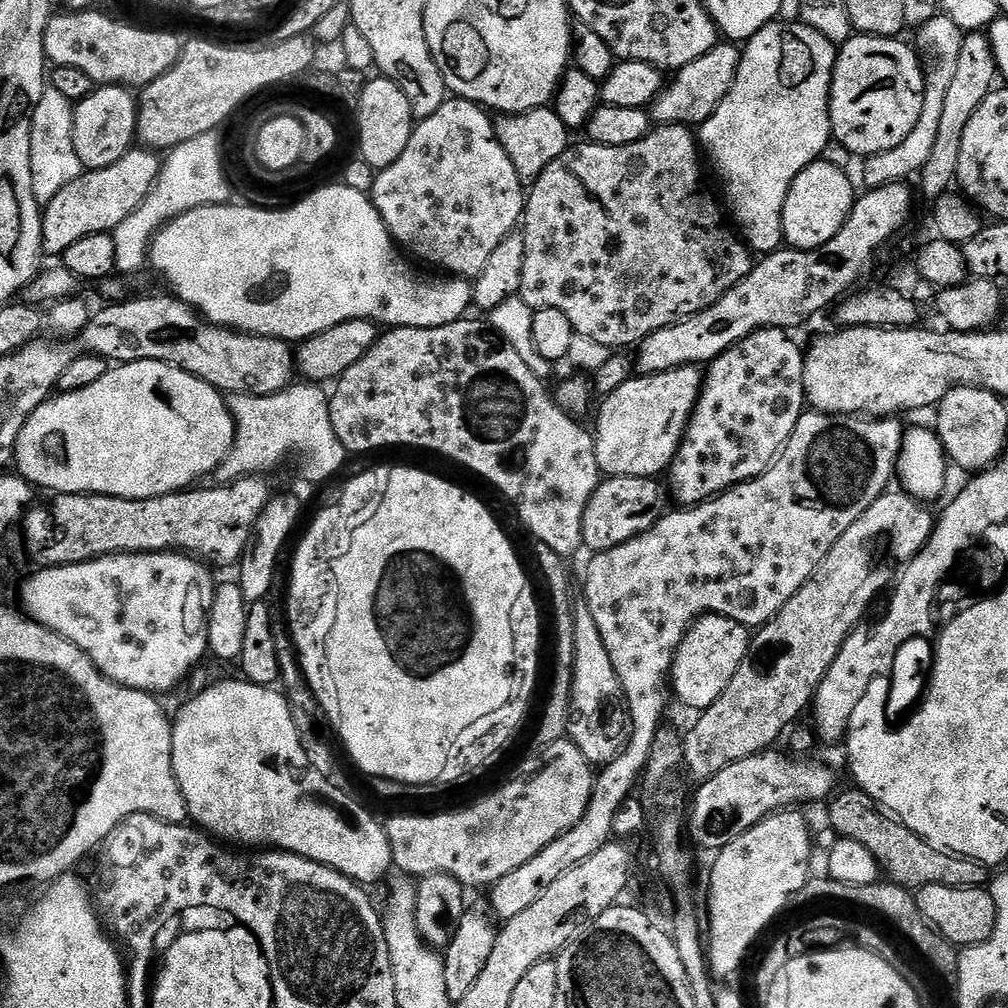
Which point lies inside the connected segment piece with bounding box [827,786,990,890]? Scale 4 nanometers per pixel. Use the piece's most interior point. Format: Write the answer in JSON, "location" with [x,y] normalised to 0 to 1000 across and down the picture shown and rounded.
{"location":[901,852]}

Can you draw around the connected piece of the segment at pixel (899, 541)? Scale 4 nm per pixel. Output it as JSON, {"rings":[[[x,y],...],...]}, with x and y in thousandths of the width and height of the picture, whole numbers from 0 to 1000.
{"rings":[[[882,486],[874,490],[841,523],[839,530],[835,530],[835,534],[827,538],[823,550],[815,554],[815,558],[810,563],[806,572],[798,578],[796,585],[792,585],[792,589],[788,589],[788,593],[784,593],[784,597],[780,597],[780,601],[772,605],[767,615],[753,620],[751,627],[754,628],[745,632],[740,653],[736,653],[736,661],[732,661],[728,673],[724,673],[724,681],[716,685],[712,696],[708,696],[691,709],[694,711],[688,716],[687,723],[678,727],[677,758],[680,763],[683,761],[684,768],[690,776],[704,773],[708,768],[712,768],[712,764],[736,752],[747,750],[749,746],[765,743],[769,739],[766,737],[778,725],[781,727],[791,717],[789,714],[794,708],[803,703],[810,683],[819,669],[823,657],[831,649],[839,632],[858,614],[857,606],[864,601],[865,594],[877,582],[880,584],[886,578],[890,564],[910,551],[926,532],[925,508],[920,502],[920,499],[896,486]]]}

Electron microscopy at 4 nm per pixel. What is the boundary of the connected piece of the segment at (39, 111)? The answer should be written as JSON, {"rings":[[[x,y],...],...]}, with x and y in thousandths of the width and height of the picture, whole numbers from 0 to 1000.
{"rings":[[[49,86],[42,93],[38,105],[32,110],[32,140],[30,141],[30,161],[34,177],[34,192],[41,203],[49,202],[73,177],[84,171],[84,165],[77,157],[77,149],[73,149],[73,133],[71,132],[72,100],[65,98],[58,89]]]}

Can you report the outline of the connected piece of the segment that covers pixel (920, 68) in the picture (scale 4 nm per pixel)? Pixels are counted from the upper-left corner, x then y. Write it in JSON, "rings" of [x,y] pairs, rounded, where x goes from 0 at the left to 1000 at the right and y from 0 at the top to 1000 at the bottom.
{"rings":[[[846,34],[839,43],[832,45],[825,70],[825,93],[821,96],[825,133],[830,144],[833,142],[839,150],[846,151],[852,157],[860,157],[891,145],[891,141],[896,141],[903,129],[907,129],[911,113],[915,113],[917,65],[910,49],[904,43],[896,44],[895,41],[887,36]]]}

